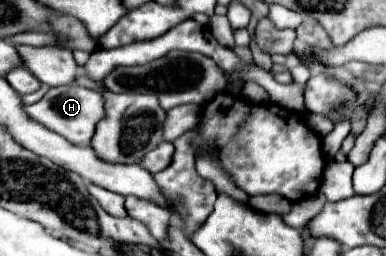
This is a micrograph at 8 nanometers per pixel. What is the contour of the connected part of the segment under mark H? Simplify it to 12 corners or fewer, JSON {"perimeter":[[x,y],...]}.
{"perimeter":[[79,86],[49,88],[25,112],[91,146],[105,118],[103,96]]}

